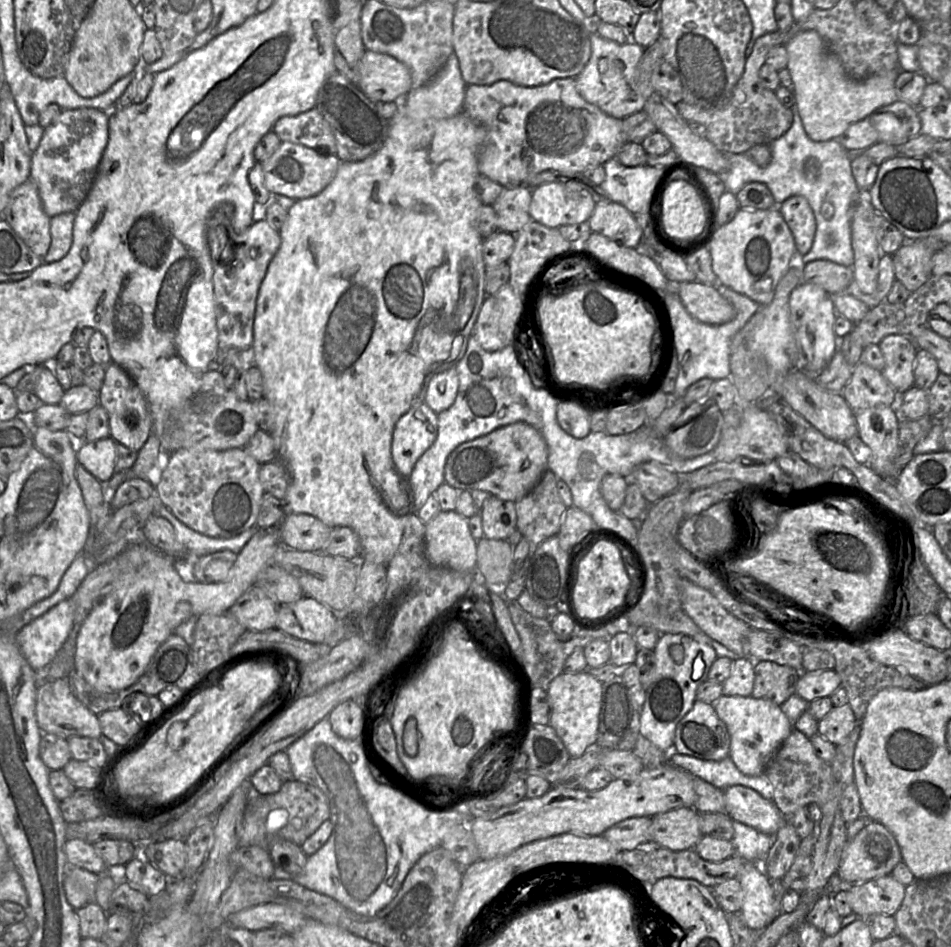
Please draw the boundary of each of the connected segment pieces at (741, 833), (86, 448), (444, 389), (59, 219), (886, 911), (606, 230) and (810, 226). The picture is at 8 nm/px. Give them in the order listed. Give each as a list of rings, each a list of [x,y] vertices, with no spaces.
[[[733,821],[734,836],[731,840],[735,853],[748,862],[762,863],[773,844],[774,836],[764,834],[748,825]]]
[[[111,436],[86,441],[77,452],[78,463],[101,483],[106,482],[115,473],[116,444]]]
[[[456,367],[434,375],[428,384],[424,402],[436,413],[447,410],[454,403],[459,388]]]
[[[68,212],[54,216],[50,220],[51,243],[45,263],[60,261],[69,252],[73,241],[73,225],[76,212]]]
[[[891,874],[864,883],[854,884],[847,890],[848,903],[859,918],[873,914],[894,916],[905,896],[906,886]]]
[[[613,201],[596,203],[588,223],[592,232],[625,247],[637,248],[643,237],[634,214]]]
[[[800,195],[786,199],[779,210],[794,237],[797,254],[805,255],[812,247],[816,220],[808,200]]]

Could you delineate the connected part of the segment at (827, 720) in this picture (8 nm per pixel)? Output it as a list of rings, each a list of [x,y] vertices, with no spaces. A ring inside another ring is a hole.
[[[844,704],[833,707],[831,711],[818,722],[818,734],[835,746],[840,745],[857,726],[851,707]]]

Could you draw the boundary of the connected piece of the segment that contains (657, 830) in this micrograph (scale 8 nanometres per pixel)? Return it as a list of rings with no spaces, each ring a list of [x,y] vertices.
[[[678,808],[652,817],[651,841],[672,851],[694,849],[701,839],[699,815],[694,808]]]

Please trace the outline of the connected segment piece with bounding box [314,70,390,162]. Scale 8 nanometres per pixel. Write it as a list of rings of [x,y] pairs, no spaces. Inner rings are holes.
[[[337,70],[319,89],[314,108],[330,124],[341,162],[362,161],[380,150],[387,139],[389,120],[378,111],[375,102]]]

